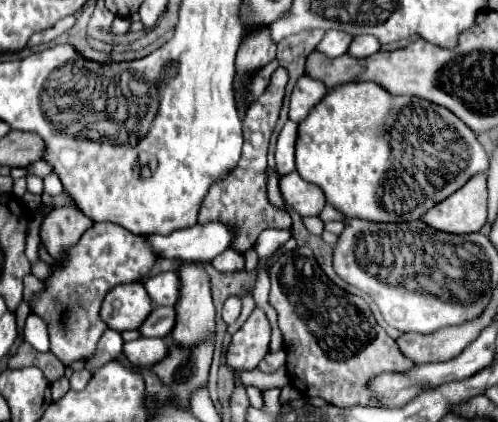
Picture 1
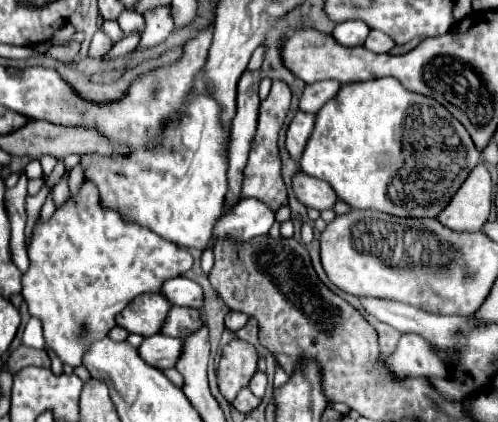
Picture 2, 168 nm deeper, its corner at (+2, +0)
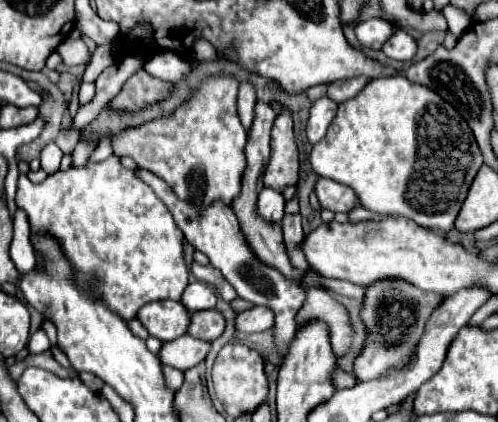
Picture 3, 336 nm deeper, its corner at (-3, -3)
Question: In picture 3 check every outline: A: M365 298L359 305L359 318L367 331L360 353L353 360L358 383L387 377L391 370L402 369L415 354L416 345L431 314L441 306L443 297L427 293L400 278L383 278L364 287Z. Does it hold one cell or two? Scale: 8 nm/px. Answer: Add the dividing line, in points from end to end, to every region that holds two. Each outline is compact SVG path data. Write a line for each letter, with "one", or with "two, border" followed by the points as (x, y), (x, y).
A: one

